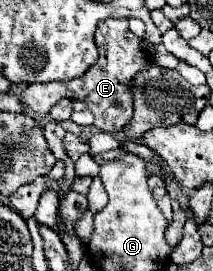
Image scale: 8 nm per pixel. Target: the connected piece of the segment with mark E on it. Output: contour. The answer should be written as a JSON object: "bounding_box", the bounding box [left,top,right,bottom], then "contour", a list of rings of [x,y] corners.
{"bounding_box":[21,18,151,134],"contour":[[[111,18],[111,20],[99,22],[99,26],[95,30],[95,44],[99,48],[99,60],[83,76],[79,76],[75,80],[47,82],[47,84],[41,84],[41,82],[27,84],[21,90],[23,106],[31,108],[35,114],[47,114],[59,98],[81,100],[93,112],[93,116],[95,116],[93,126],[95,128],[99,128],[101,132],[111,132],[111,134],[121,132],[123,126],[131,120],[131,114],[133,114],[129,82],[139,70],[145,70],[151,64],[147,58],[143,58],[141,38],[137,38],[135,34],[129,32],[127,22],[129,22],[127,18],[117,18],[117,20]]]}

